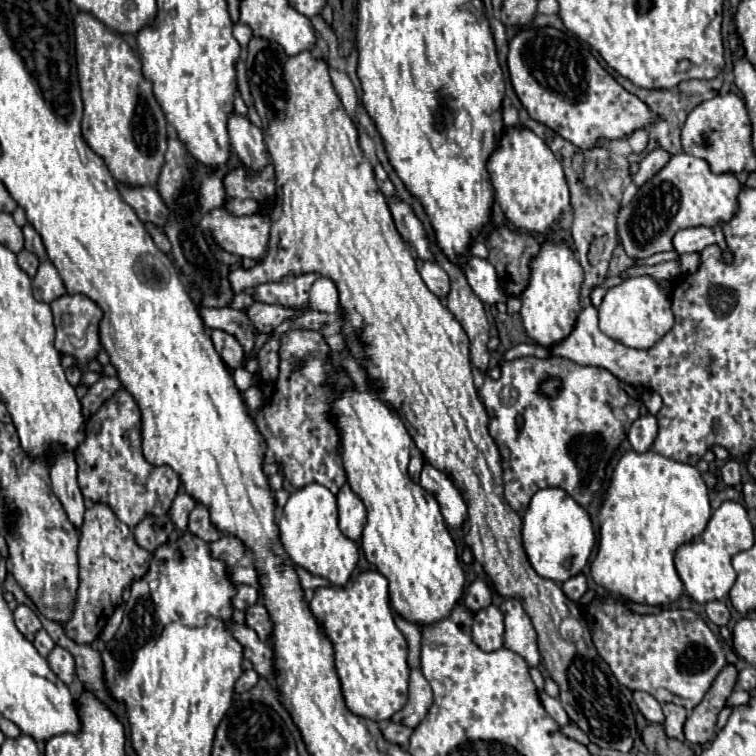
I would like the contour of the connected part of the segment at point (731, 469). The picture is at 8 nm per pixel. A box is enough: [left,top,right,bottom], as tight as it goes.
[722,460,741,486]

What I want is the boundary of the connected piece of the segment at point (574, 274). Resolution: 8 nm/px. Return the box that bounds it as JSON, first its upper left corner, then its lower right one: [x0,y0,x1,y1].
[522,242,582,348]

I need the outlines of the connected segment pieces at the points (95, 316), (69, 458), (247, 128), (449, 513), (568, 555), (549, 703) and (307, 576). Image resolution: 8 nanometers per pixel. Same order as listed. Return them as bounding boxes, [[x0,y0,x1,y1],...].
[[50,294,102,366],[50,452,86,528],[228,112,270,174],[420,462,466,528],[522,488,594,584],[538,692,568,726],[296,566,332,590]]

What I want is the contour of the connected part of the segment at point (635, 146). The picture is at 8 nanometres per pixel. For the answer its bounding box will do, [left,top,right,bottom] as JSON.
[628,128,648,154]

